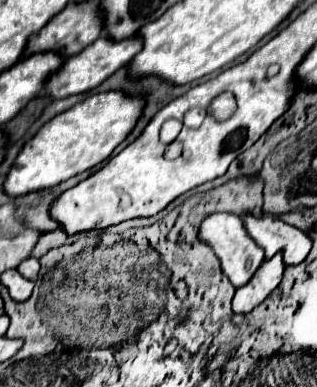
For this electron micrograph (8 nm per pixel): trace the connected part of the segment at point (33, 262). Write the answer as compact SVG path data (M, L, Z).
M24 259L24 261L18 265L18 271L20 271L20 275L24 275L26 279L36 281L38 271L40 271L40 263L38 263L38 259Z

